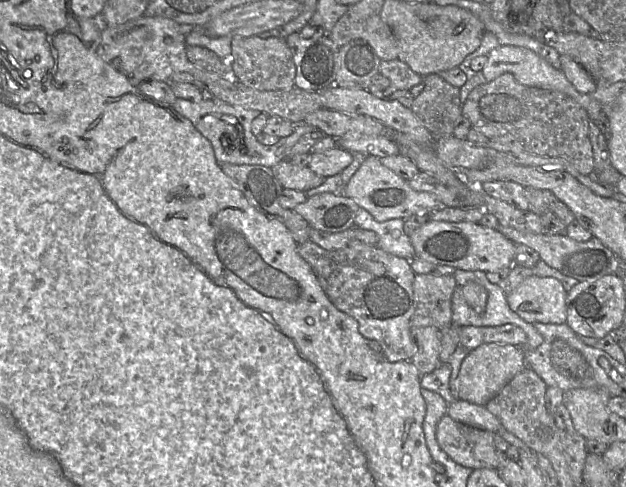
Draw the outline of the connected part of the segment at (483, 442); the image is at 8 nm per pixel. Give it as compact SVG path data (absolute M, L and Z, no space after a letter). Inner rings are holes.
M448 414L437 424L436 440L454 462L472 470L497 470L507 460L494 444L494 433L458 422Z

